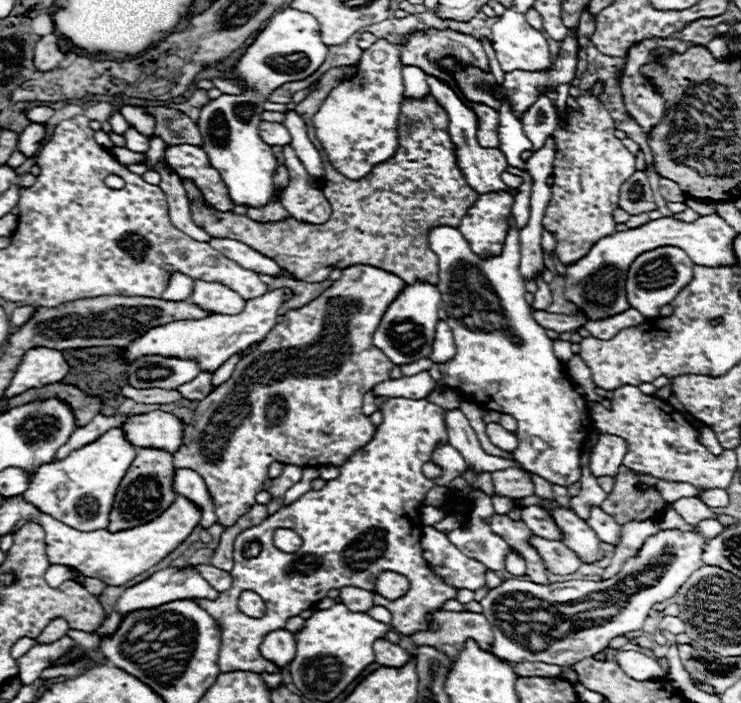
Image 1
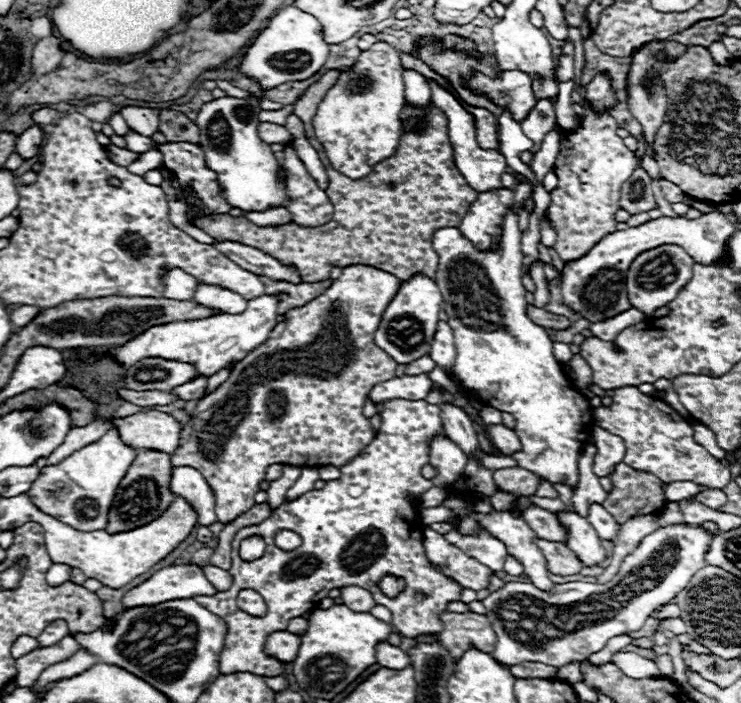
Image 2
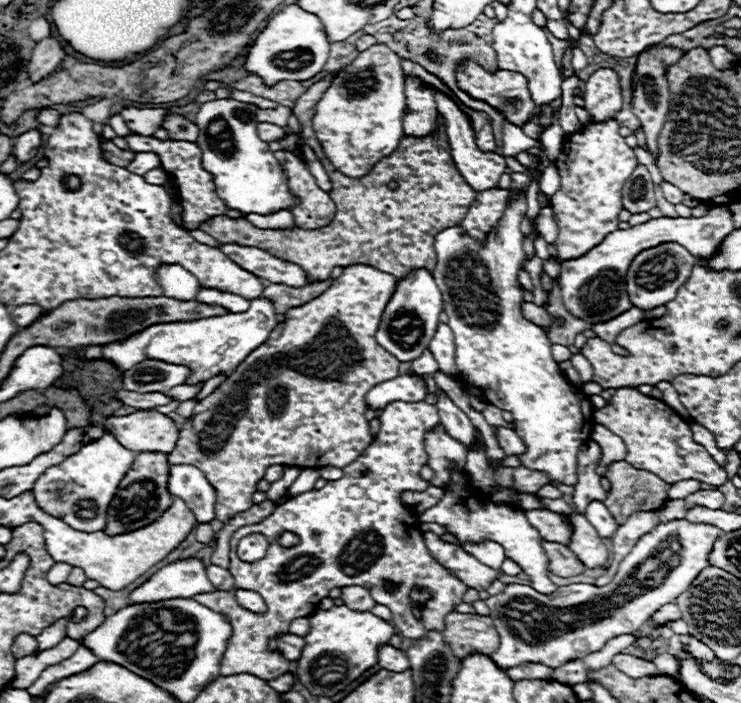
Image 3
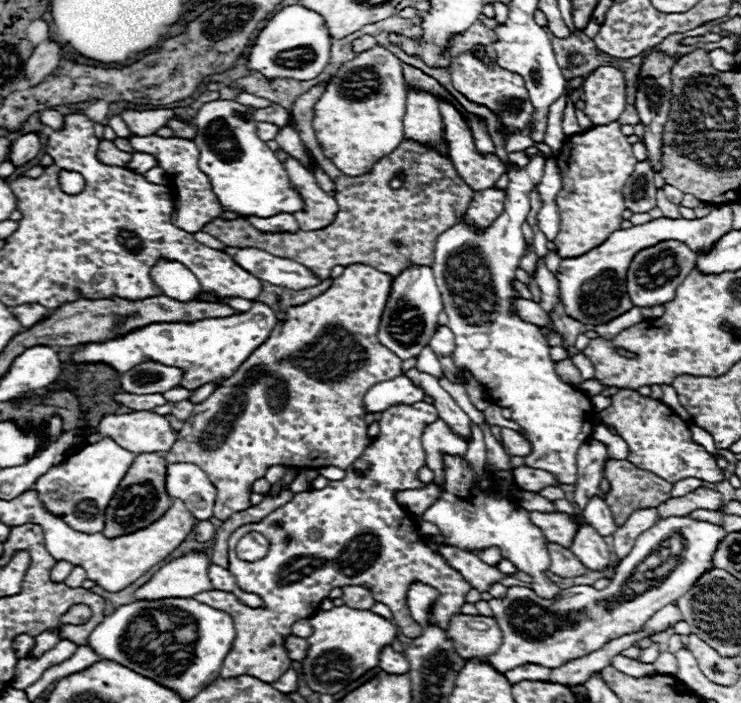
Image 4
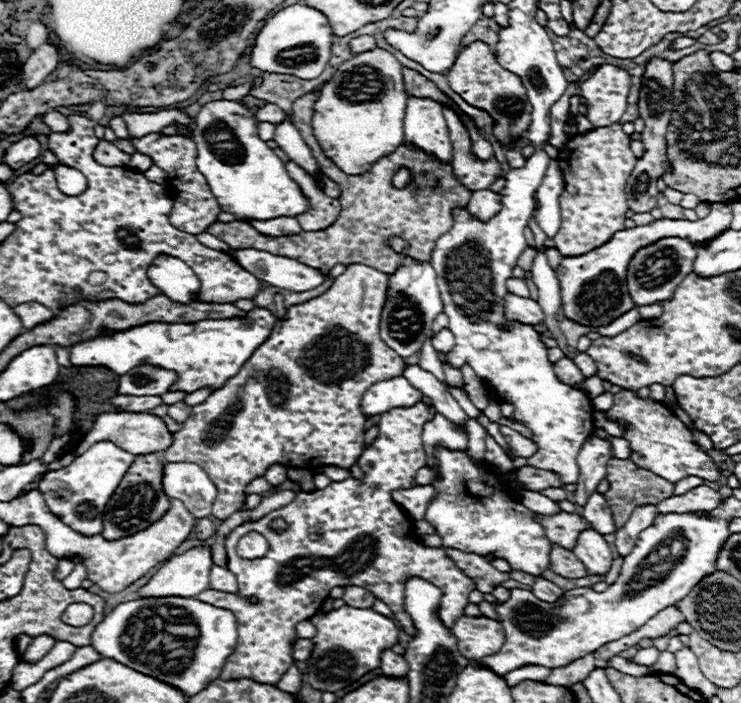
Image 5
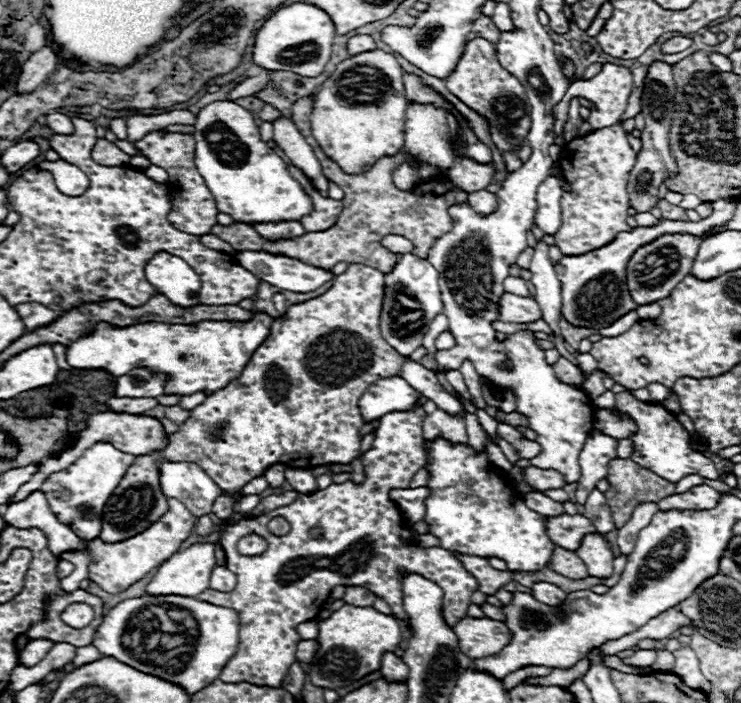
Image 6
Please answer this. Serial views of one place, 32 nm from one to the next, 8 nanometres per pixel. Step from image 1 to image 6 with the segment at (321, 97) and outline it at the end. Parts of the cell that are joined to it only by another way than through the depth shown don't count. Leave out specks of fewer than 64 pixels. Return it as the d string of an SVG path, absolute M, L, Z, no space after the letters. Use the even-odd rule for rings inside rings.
M306 96L294 102L292 106L292 122L296 124L296 128L300 130L300 134L304 136L308 144L312 144L312 150L316 154L316 158L320 158L320 166L322 172L328 180L336 182L342 190L344 190L344 198L342 198L342 214L338 216L336 224L324 232L306 232L298 238L290 238L290 240L264 240L250 224L244 222L234 222L230 226L222 226L216 224L212 226L214 236L222 238L224 242L228 242L234 250L266 250L272 254L284 254L284 256L292 256L296 260L304 260L304 264L312 264L316 268L326 268L330 270L334 264L338 262L348 262L348 264L366 264L372 268L378 268L380 272L392 272L392 268L396 266L398 258L394 252L386 250L380 242L384 236L388 234L400 234L404 238L408 238L414 244L412 254L426 260L428 258L428 250L432 248L434 240L440 238L444 232L448 232L452 228L452 218L448 216L448 208L454 204L464 204L468 200L468 192L460 190L458 186L452 184L452 180L448 178L448 170L442 170L442 180L444 182L428 182L428 180L418 180L414 184L414 188L410 190L398 190L392 186L392 172L394 168L398 168L400 164L404 164L408 160L408 154L404 150L396 152L394 156L388 158L380 158L372 170L364 172L364 174L346 174L340 170L338 164L334 164L318 146L316 138L312 136L310 116L312 116L312 104L314 104L314 96Z

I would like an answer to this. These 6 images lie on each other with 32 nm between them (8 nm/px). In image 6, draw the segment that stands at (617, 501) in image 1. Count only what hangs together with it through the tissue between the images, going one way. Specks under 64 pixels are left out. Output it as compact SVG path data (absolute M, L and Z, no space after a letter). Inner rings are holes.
M614 458L614 460L610 460L608 462L608 476L606 476L606 480L610 482L610 488L606 492L606 500L608 500L608 506L612 510L612 518L614 518L616 528L622 528L628 522L632 510L638 504L644 504L644 502L656 502L658 504L662 498L672 496L674 488L676 488L676 484L656 476L654 472L650 472L646 468L640 468L630 458L624 458L624 460L622 458Z

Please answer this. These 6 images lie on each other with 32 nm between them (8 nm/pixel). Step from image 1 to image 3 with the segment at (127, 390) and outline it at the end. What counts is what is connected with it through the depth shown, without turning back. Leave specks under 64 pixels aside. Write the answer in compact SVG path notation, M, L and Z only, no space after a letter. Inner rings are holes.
M120 390L116 394L118 400L122 400L124 404L136 406L140 410L148 410L148 408L156 408L156 406L164 406L168 402L172 402L174 398L162 394L162 392L146 392L146 394L138 394L138 392L130 392L130 390Z

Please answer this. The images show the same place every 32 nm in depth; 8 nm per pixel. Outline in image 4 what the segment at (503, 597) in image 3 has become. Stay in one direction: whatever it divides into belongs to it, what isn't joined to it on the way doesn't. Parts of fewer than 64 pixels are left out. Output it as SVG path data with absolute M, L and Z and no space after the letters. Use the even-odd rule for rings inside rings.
M672 516L666 520L658 520L656 526L652 526L648 532L636 540L632 552L620 562L616 576L604 590L596 590L594 586L570 586L564 588L556 598L546 600L540 598L532 588L526 586L510 586L506 590L504 598L492 598L488 600L488 606L492 608L492 618L496 620L500 632L502 632L502 646L498 652L488 656L488 662L500 672L508 672L522 664L540 664L548 668L558 668L570 660L582 658L594 650L600 650L608 640L638 632L662 606L676 602L692 584L700 578L702 572L712 568L712 552L720 538L724 538L724 528L708 522L696 522L688 516Z

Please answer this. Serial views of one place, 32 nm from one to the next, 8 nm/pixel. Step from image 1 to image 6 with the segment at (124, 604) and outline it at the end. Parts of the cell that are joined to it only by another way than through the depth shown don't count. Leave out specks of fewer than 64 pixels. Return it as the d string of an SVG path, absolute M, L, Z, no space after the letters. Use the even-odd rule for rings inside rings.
M194 544L184 552L176 552L166 560L150 584L148 596L198 596L210 586L210 572L216 566L214 544Z

